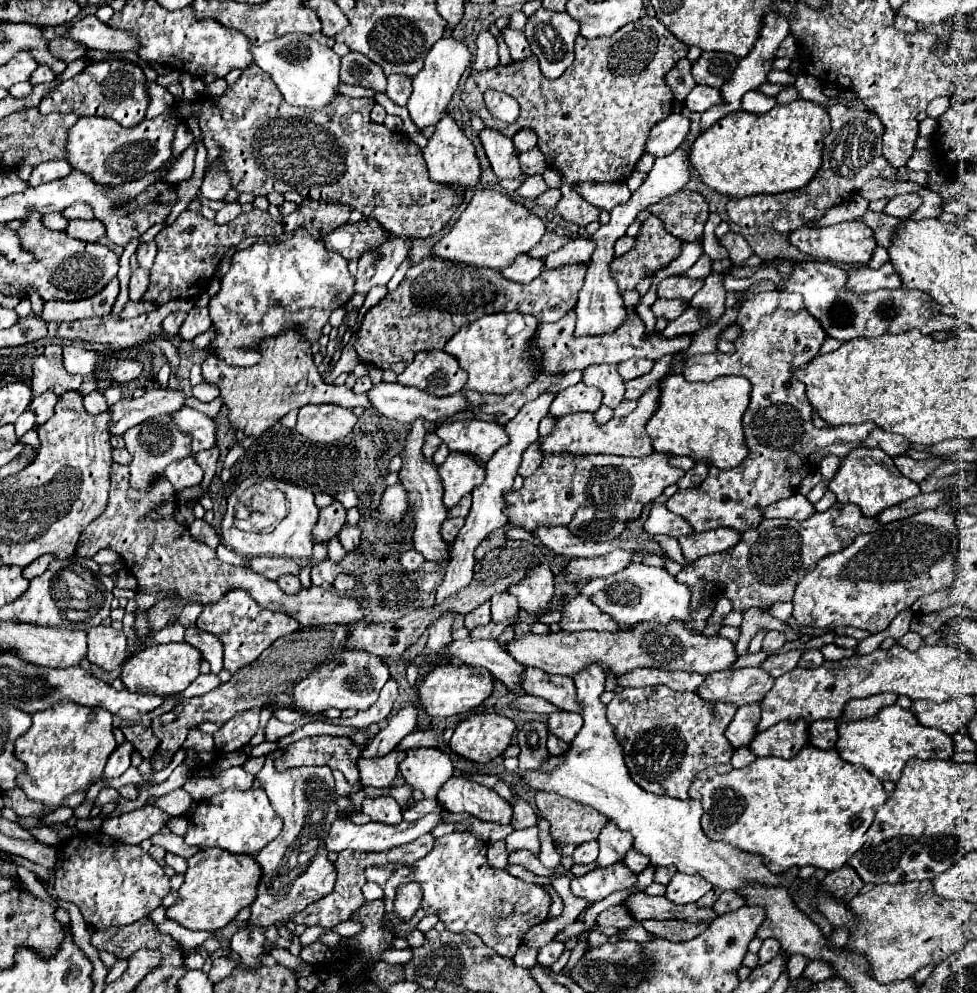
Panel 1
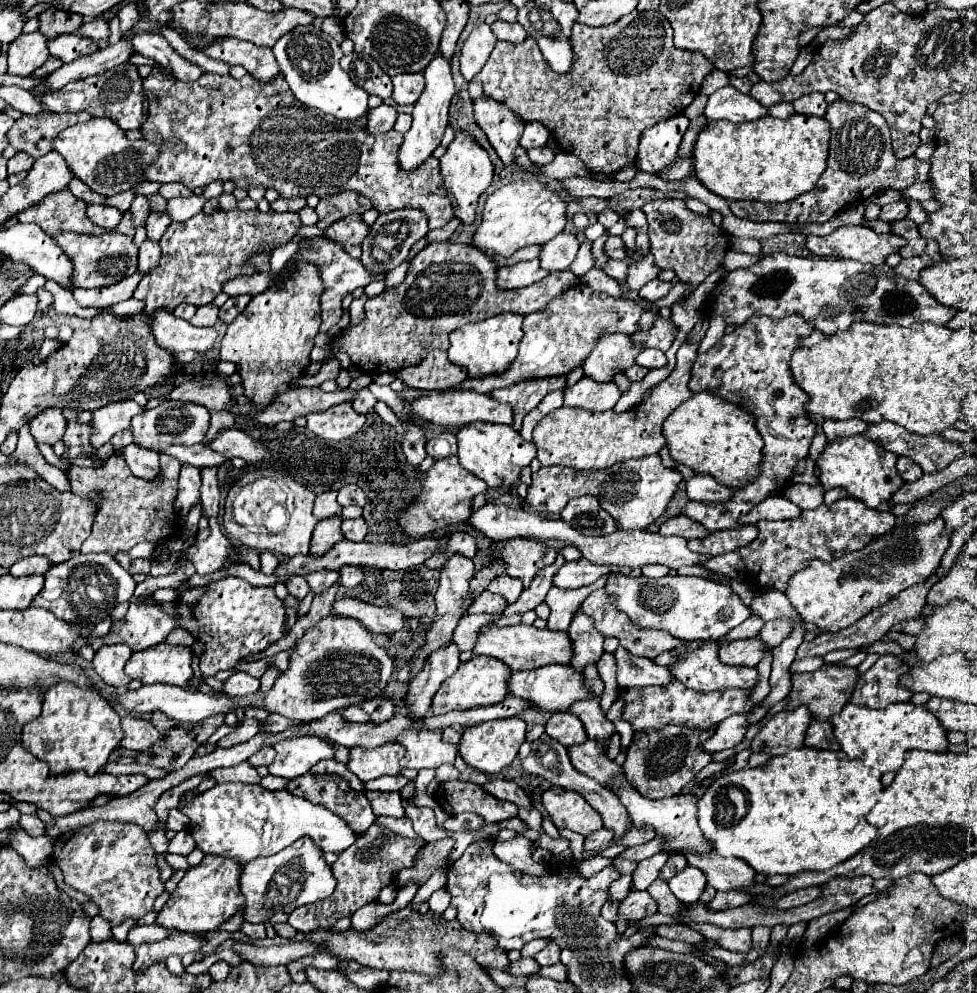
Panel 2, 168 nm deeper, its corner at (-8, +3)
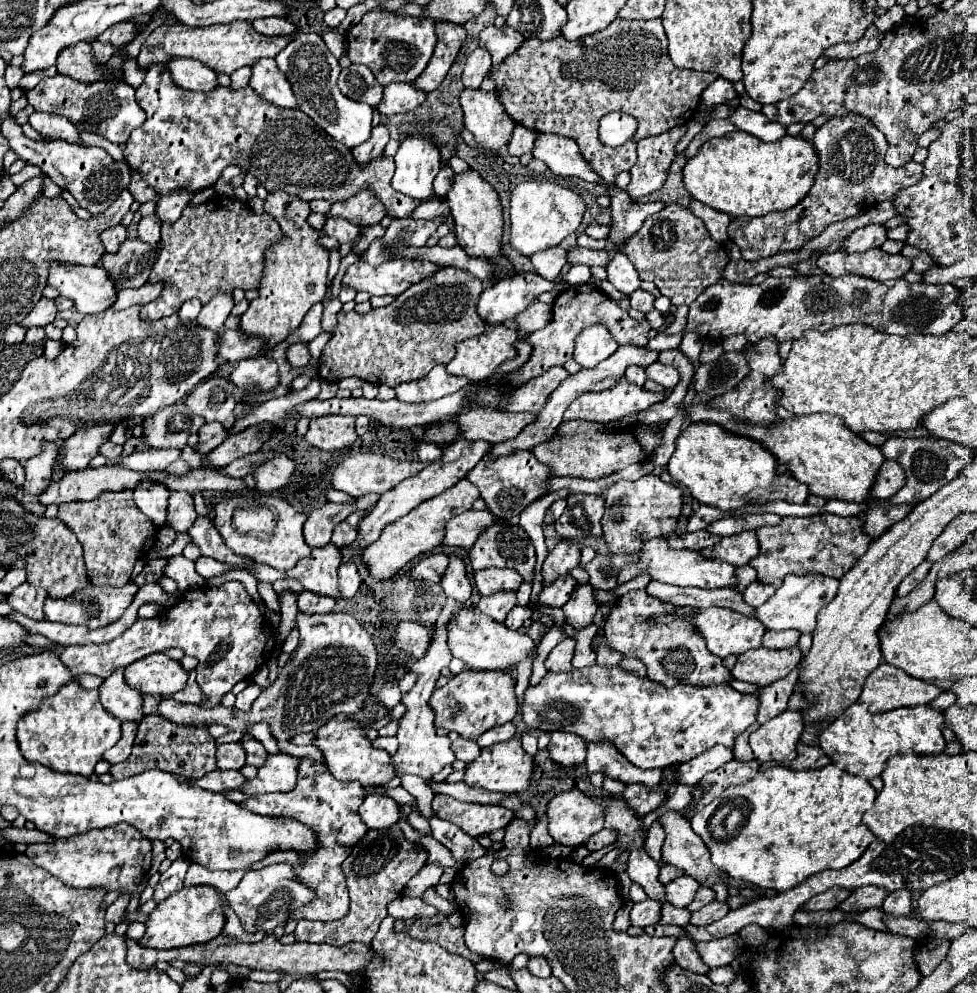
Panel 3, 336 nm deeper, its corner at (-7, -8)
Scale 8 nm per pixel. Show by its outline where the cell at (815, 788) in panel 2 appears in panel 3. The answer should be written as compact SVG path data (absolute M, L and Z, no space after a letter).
M835 764L823 766L819 770L793 770L789 766L775 766L757 774L745 784L733 784L725 788L721 796L717 796L691 818L691 828L703 838L711 852L711 862L719 870L729 872L733 878L753 882L761 888L783 892L821 870L845 868L865 852L875 836L863 826L861 818L871 808L875 796L877 792L869 780L857 774L847 774Z

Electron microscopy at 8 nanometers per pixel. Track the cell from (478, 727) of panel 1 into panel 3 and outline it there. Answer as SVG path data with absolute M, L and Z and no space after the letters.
M513 736L507 742L499 742L487 748L481 748L481 754L475 762L469 762L465 768L465 784L475 788L485 788L489 792L521 792L529 786L533 772L533 758L523 750L521 738Z

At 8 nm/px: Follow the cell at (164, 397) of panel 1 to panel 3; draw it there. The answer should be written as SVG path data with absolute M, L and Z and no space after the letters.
M95 424L89 428L83 428L75 432L73 436L67 438L65 446L65 458L63 458L63 468L65 470L83 470L89 466L91 458L99 454L101 444L109 440L113 434L115 426L111 424Z

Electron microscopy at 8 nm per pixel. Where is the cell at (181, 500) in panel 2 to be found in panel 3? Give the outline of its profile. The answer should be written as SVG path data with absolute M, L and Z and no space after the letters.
M171 492L167 508L167 524L177 532L187 532L195 520L197 512L193 506L193 496L185 492Z

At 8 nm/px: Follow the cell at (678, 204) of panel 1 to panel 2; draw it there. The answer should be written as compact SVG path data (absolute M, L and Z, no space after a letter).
M656 199L656 201L650 201L642 207L642 211L646 213L646 219L648 219L648 239L650 239L650 253L654 255L654 263L656 267L660 269L670 269L676 273L678 281L686 283L688 285L688 291L680 297L686 299L702 281L706 275L710 275L712 271L716 271L722 261L724 261L724 253L728 251L728 241L726 241L726 235L720 227L716 227L712 223L710 217L706 215L698 215L698 213L692 213L686 205L684 205L684 199Z

